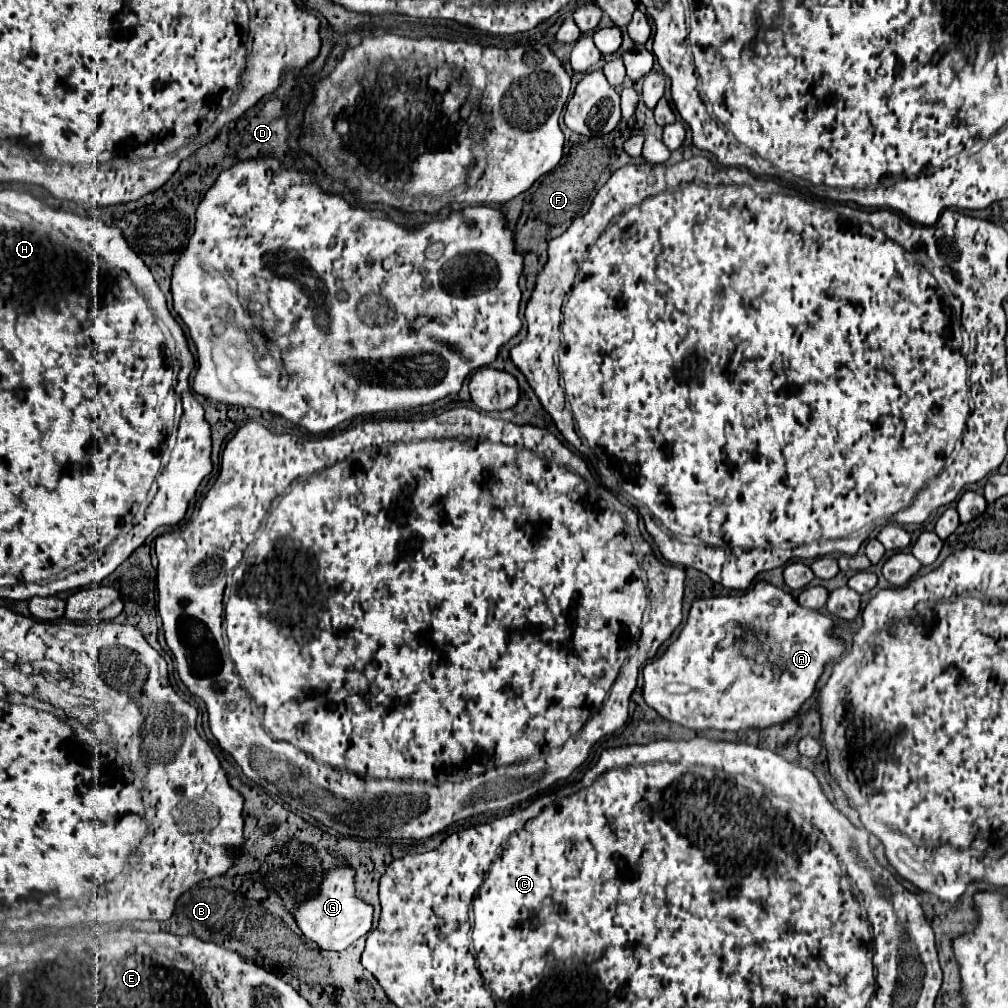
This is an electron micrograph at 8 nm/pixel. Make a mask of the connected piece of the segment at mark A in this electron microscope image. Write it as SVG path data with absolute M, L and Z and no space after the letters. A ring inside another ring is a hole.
M758 583L744 595L698 599L692 603L686 625L682 627L678 639L668 645L660 659L654 659L644 667L644 699L664 719L696 731L738 731L746 727L764 729L784 723L794 717L800 705L814 693L824 665L830 659L836 659L844 649L842 641L836 639L830 629L830 617L800 607L790 593L770 583ZM748 639L758 641L758 645L768 651L756 653L756 657L752 657L752 665L748 665L748 661L744 661L744 657L738 653L738 649L744 649Z

